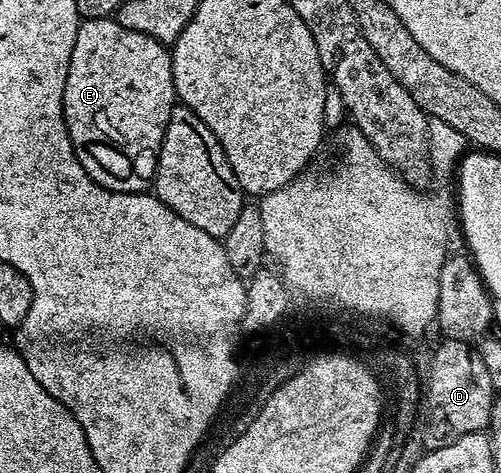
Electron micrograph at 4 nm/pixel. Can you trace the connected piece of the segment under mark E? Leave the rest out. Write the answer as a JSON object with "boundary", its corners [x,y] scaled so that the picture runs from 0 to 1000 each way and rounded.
{"boundary":[[[220,36],[160,42],[154,91],[146,91],[146,116],[138,125],[130,167],[126,241],[146,319],[162,353],[170,353],[196,391],[228,408],[281,408],[303,397],[325,273],[337,260],[337,243],[351,220],[335,97],[297,74],[281,74],[281,66],[242,57],[242,49]]]}

